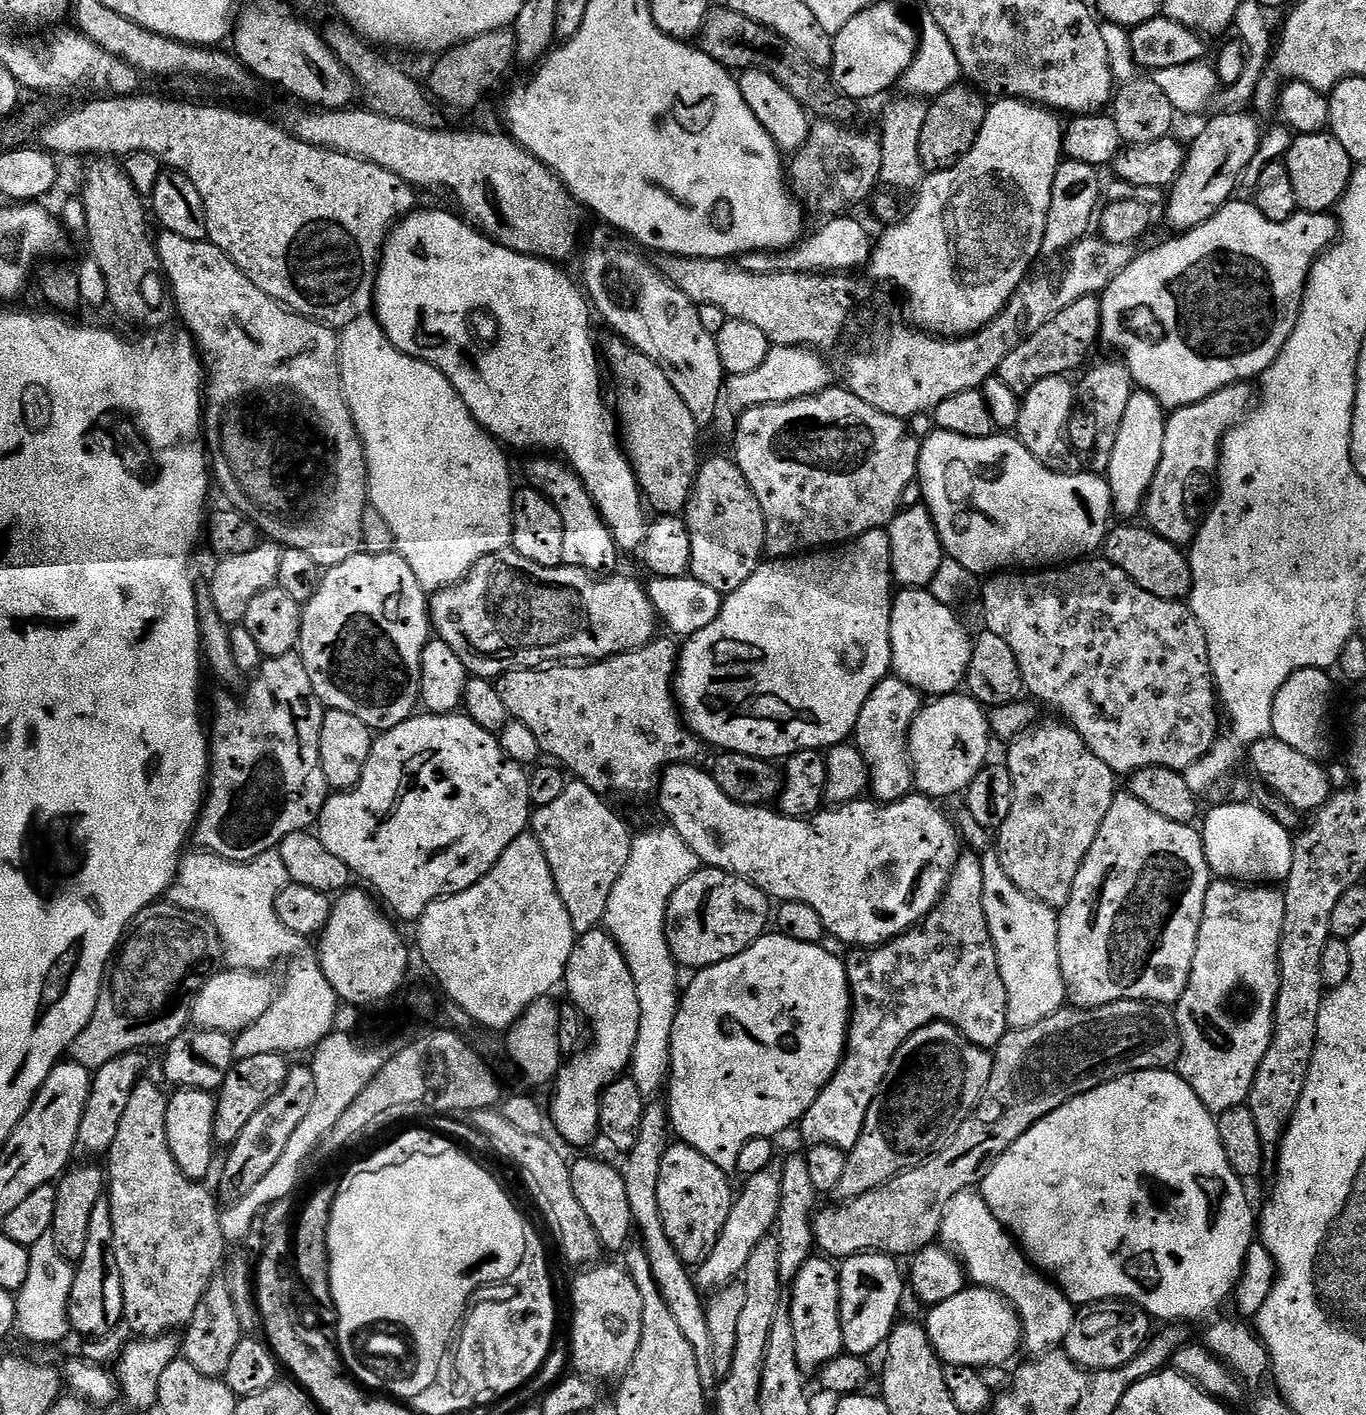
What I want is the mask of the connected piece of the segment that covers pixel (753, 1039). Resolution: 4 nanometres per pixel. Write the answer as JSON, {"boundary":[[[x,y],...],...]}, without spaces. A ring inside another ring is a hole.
{"boundary":[[[762,934],[752,941],[749,948],[744,948],[742,954],[730,956],[727,960],[710,964],[699,969],[700,972],[688,988],[683,989],[680,1005],[674,1018],[672,1027],[672,1067],[670,1079],[666,1085],[668,1100],[668,1119],[673,1133],[676,1132],[681,1141],[690,1145],[698,1154],[706,1154],[714,1166],[729,1174],[736,1172],[738,1153],[748,1140],[759,1136],[776,1138],[779,1132],[784,1132],[788,1127],[795,1125],[810,1110],[810,1106],[820,1097],[820,1091],[834,1078],[838,1066],[844,1060],[844,1048],[848,1045],[848,1017],[852,1015],[852,995],[848,989],[848,969],[845,961],[840,960],[832,952],[827,952],[827,947],[806,942],[794,942],[794,938],[786,938],[779,934]]]}

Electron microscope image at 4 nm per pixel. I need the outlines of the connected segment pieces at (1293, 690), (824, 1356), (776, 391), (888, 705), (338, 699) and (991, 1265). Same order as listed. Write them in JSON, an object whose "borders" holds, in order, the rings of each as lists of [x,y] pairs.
{"borders":[[[[1323,668],[1298,670],[1278,690],[1272,711],[1272,735],[1317,762],[1332,756],[1332,744],[1324,740],[1328,732],[1328,711],[1332,708],[1332,680],[1328,676],[1331,675]]],[[[816,1254],[806,1266],[802,1266],[802,1270],[798,1270],[790,1286],[790,1311],[794,1346],[798,1346],[798,1366],[805,1374],[819,1373],[824,1365],[844,1352],[840,1325],[840,1274],[831,1259]]],[[[769,347],[766,362],[751,374],[728,376],[724,381],[723,395],[737,410],[754,408],[757,404],[781,404],[801,400],[833,387],[832,372],[819,351],[802,348]]],[[[889,674],[870,690],[870,698],[866,698],[862,714],[858,714],[854,743],[868,767],[871,795],[881,804],[893,804],[913,795],[916,779],[910,758],[910,730],[925,703],[918,689],[902,682],[895,674]]],[[[395,550],[386,554],[353,552],[346,562],[338,562],[321,575],[318,594],[303,605],[303,610],[298,654],[325,709],[354,714],[377,733],[412,719],[420,704],[422,650],[430,639],[430,600],[414,578],[410,562]]],[[[969,1190],[960,1192],[948,1204],[944,1212],[944,1221],[940,1227],[939,1239],[943,1247],[947,1248],[953,1256],[958,1257],[966,1269],[966,1276],[973,1285],[988,1288],[991,1292],[998,1292],[1016,1310],[1020,1318],[1020,1331],[1022,1333],[1022,1348],[1028,1354],[1043,1354],[1063,1345],[1070,1334],[1070,1326],[1074,1326],[1077,1309],[1071,1300],[1056,1287],[1055,1283],[1045,1273],[1037,1270],[1032,1261],[1024,1255],[1019,1244],[1012,1238],[1012,1233],[994,1218],[990,1206],[986,1206],[983,1195],[979,1191]]]]}

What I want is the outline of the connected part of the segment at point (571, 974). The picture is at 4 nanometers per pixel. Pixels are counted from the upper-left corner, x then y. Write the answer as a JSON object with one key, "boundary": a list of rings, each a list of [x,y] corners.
{"boundary":[[[607,930],[588,932],[577,939],[562,984],[565,989],[568,987],[571,1003],[584,1017],[591,1039],[593,1036],[596,1044],[589,1043],[571,1057],[572,1064],[565,1063],[561,1067],[551,1089],[550,1124],[566,1143],[584,1148],[592,1139],[597,1139],[600,1130],[598,1110],[601,1094],[606,1086],[621,1079],[632,1063],[640,1025],[638,990],[622,950]]]}

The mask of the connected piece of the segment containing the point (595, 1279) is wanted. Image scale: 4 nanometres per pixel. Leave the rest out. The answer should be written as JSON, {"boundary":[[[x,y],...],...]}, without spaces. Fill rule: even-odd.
{"boundary":[[[597,1263],[589,1267],[572,1284],[572,1332],[570,1331],[570,1360],[575,1371],[592,1378],[600,1376],[623,1377],[634,1354],[638,1354],[638,1342],[642,1342],[642,1296],[628,1275],[626,1267],[616,1264]]]}

